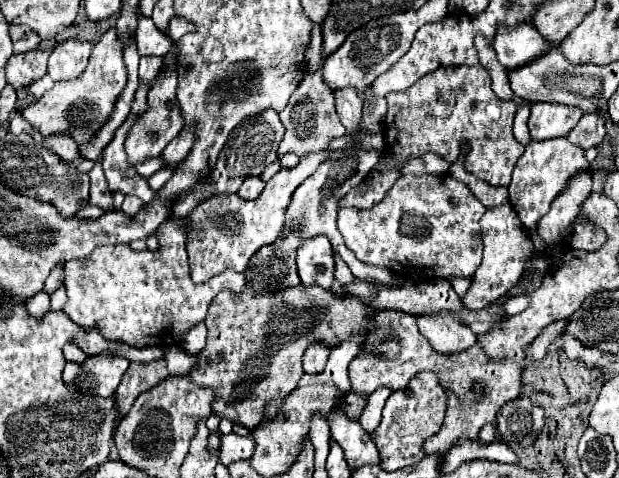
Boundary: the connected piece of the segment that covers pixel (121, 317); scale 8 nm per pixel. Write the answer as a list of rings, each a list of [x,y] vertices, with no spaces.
[[[165,220],[157,228],[159,250],[135,252],[127,244],[95,248],[87,258],[73,258],[65,264],[67,302],[63,312],[81,328],[97,328],[105,340],[123,342],[127,346],[173,346],[183,342],[183,334],[197,322],[203,322],[211,300],[221,290],[241,292],[245,276],[237,272],[221,272],[205,284],[193,284],[187,262],[187,222]]]

